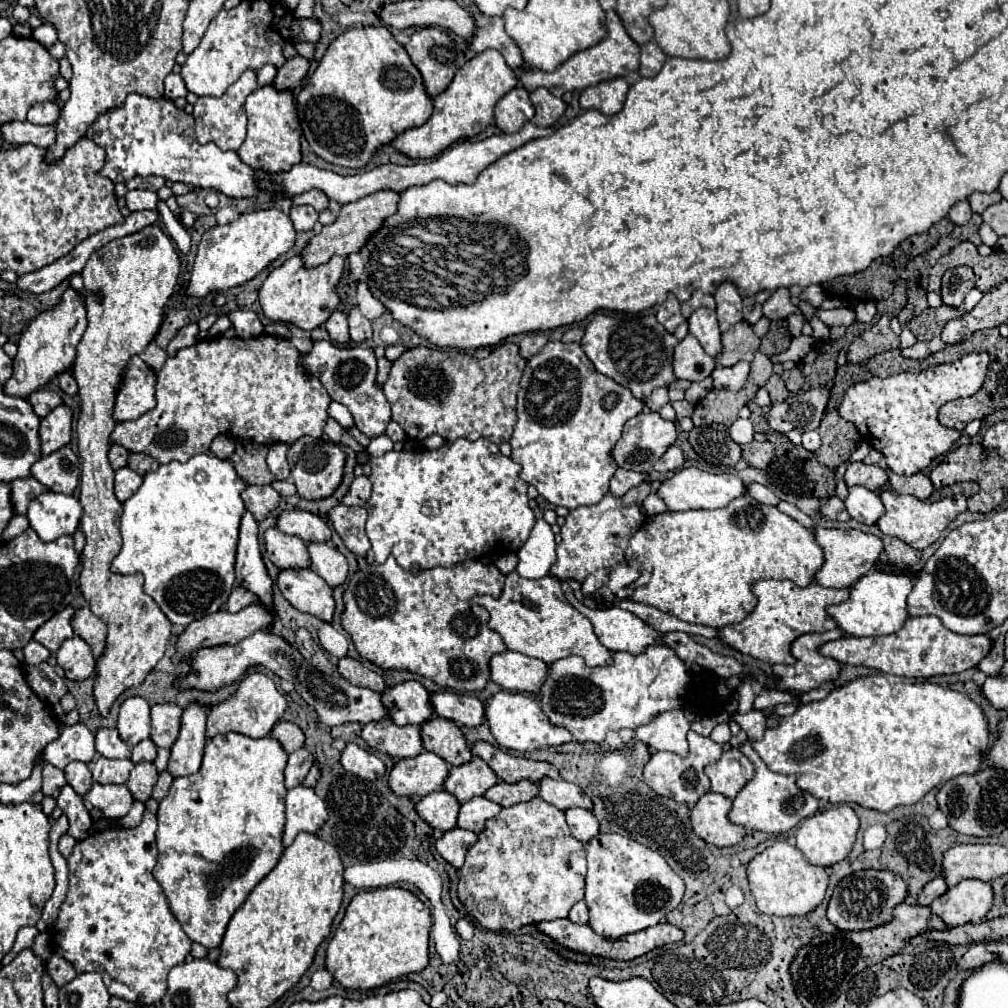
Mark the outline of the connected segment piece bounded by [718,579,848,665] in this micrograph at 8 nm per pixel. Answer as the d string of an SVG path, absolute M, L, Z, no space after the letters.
M762 579L752 583L752 593L756 595L758 603L752 613L748 613L740 623L726 625L718 629L718 639L732 649L746 653L754 659L768 661L768 663L786 663L790 665L796 661L790 655L790 643L804 633L812 631L830 631L836 627L832 617L828 617L826 607L830 603L840 603L844 597L848 597L848 589L826 589L822 585L810 583L808 587L798 587L792 581L774 581L774 579Z

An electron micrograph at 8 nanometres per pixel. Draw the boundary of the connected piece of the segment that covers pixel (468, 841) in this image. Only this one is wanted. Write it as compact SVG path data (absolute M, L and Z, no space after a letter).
M454 827L452 831L446 831L440 839L436 839L436 851L440 853L442 859L460 869L460 865L464 865L464 853L474 843L476 843L476 833Z

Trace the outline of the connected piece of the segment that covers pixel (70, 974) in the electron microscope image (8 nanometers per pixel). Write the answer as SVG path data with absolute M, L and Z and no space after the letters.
M54 953L50 959L48 959L48 975L54 979L54 983L58 987L64 987L66 983L70 983L74 977L76 977L76 971L72 967L72 963L68 963L62 955Z

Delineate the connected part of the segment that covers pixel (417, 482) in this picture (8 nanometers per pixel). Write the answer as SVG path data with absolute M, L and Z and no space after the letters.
M456 439L434 451L390 451L384 457L370 459L368 463L372 467L372 495L368 499L366 535L372 549L366 555L366 563L370 565L384 563L394 555L398 565L404 569L410 569L414 563L422 569L430 569L438 565L454 567L456 563L492 557L502 551L516 553L536 523L536 515L530 509L526 495L528 483L520 479L520 465L510 457L504 457L498 445L488 439Z

